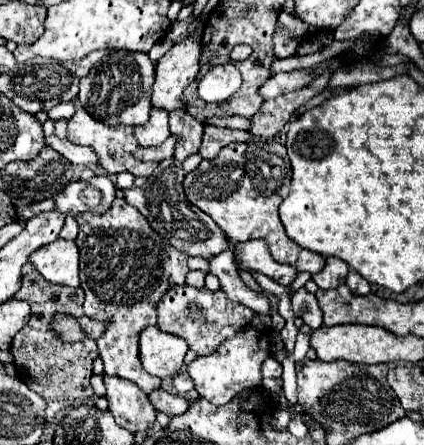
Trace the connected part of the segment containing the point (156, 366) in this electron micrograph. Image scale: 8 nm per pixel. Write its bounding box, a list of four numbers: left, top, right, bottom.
[140,327,188,379]

